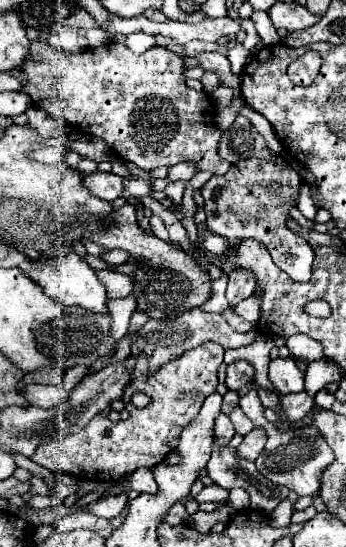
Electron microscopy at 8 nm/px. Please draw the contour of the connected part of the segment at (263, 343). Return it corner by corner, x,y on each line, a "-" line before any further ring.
257,338
253,344
249,346
243,346
243,348
237,348
237,350
226,350
223,356
223,362
226,365
235,362
235,360
247,360
253,364
255,368
255,382
259,386
265,386
265,388
273,388
273,384
269,382
267,378
267,366
269,366
269,352
273,348
273,340
271,338

